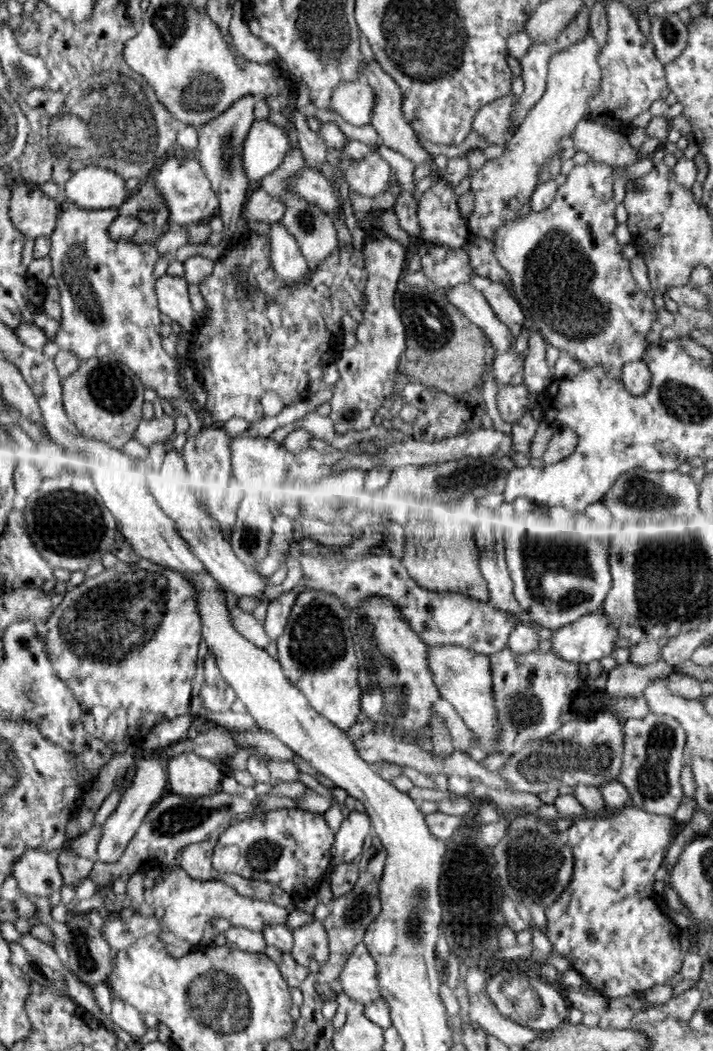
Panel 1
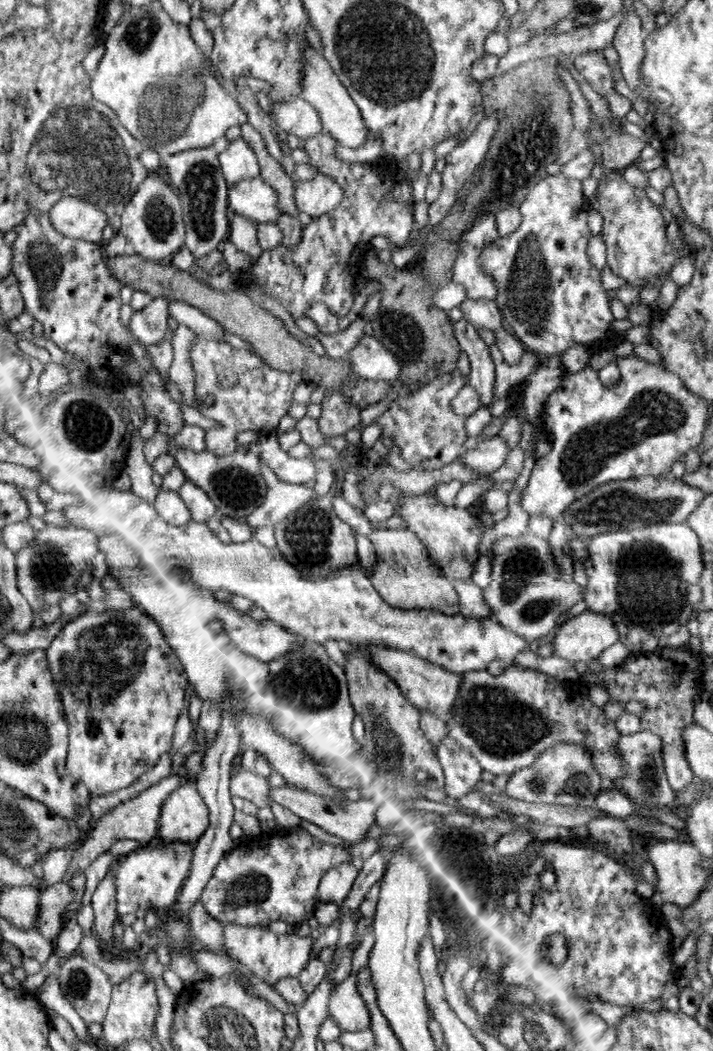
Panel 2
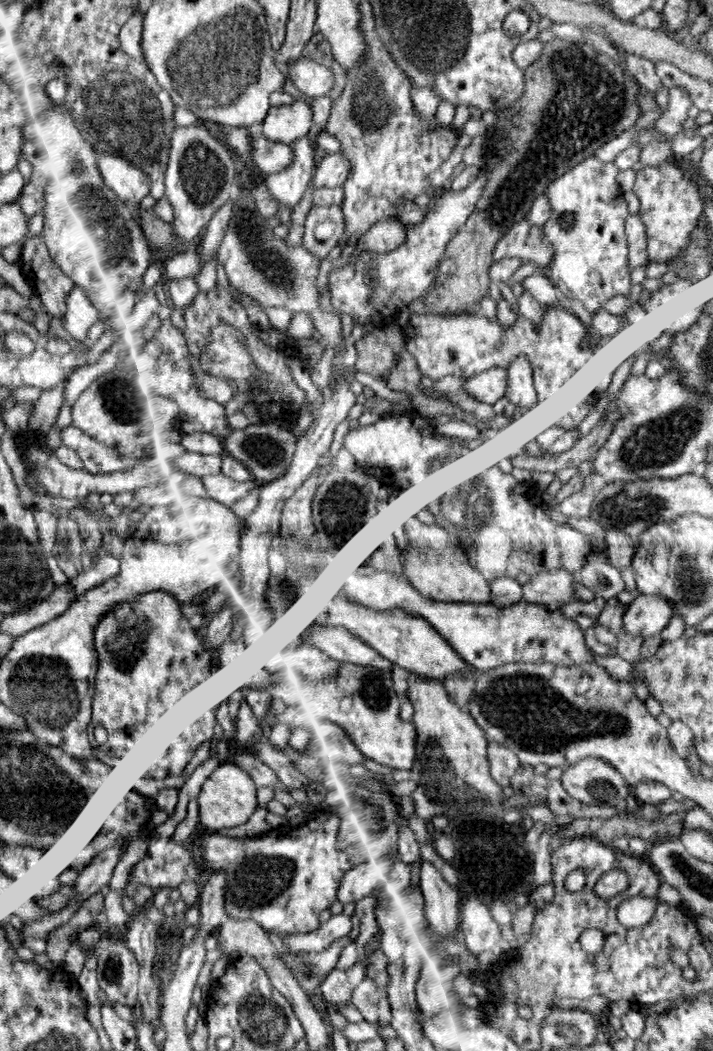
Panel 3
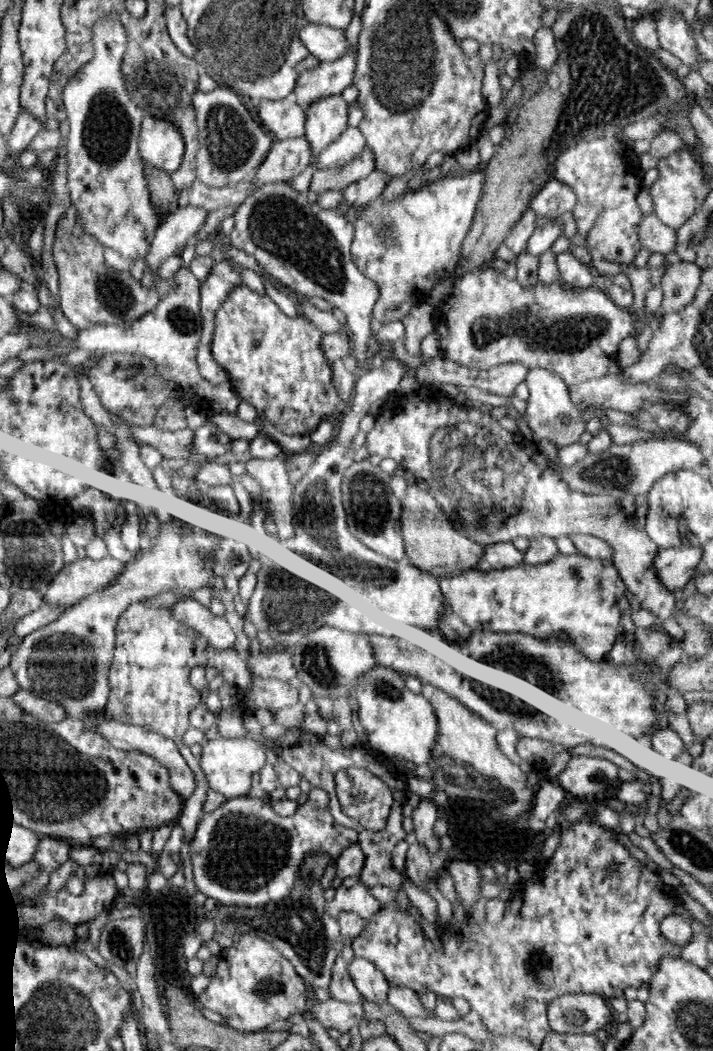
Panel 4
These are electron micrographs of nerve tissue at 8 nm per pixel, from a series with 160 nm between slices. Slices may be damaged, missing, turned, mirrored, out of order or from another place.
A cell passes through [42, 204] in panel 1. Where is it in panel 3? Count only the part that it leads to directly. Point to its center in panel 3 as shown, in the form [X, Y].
[0, 226]

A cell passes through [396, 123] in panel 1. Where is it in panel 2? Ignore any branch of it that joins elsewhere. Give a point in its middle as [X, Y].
[340, 114]

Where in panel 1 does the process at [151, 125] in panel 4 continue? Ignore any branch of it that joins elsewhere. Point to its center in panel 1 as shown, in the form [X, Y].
[96, 187]

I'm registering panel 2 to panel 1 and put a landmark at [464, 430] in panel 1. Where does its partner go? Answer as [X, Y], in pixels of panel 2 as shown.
[446, 448]

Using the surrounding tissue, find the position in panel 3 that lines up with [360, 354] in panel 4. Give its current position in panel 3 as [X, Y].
[338, 375]

